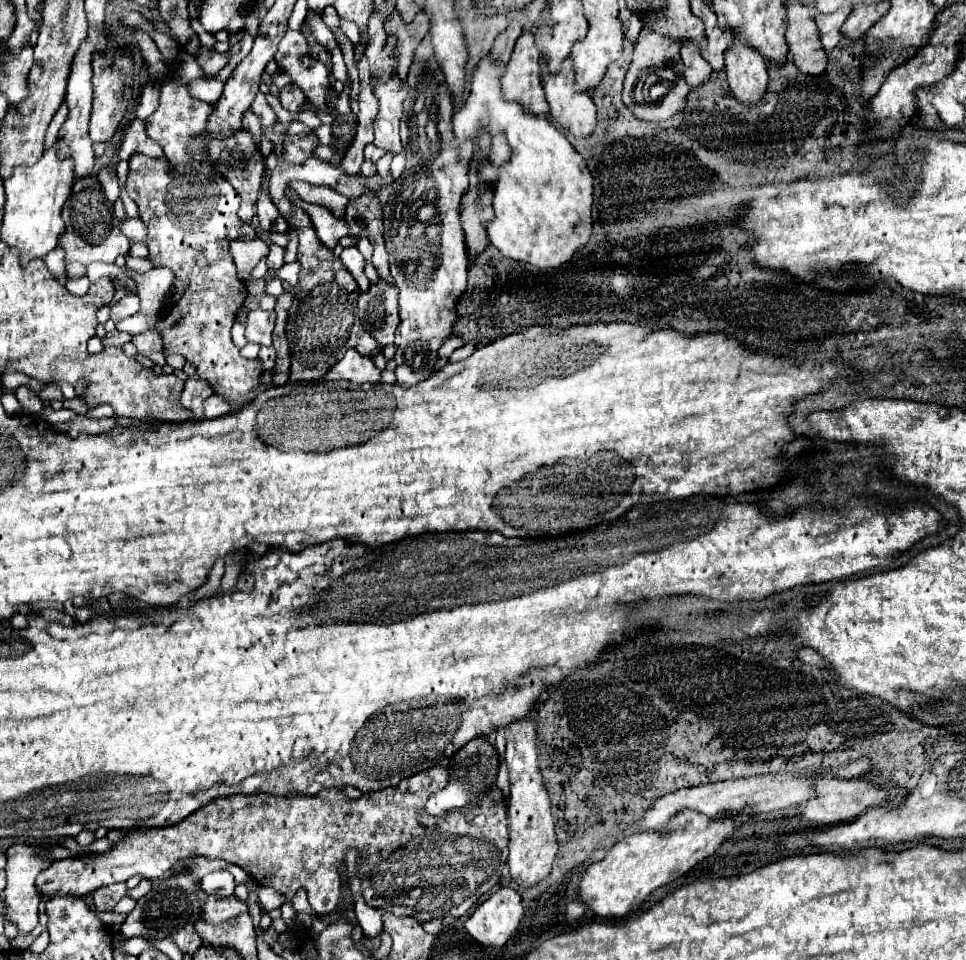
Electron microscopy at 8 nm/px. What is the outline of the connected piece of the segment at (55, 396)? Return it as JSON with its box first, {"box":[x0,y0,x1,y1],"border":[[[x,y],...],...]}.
{"box":[37,385,64,402],"border":[[[45,385],[43,389],[37,393],[37,396],[41,400],[46,400],[49,402],[54,400],[64,401],[62,391],[57,385]]]}

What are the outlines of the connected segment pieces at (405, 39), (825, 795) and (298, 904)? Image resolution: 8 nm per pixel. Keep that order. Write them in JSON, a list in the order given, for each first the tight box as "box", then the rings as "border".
[{"box":[386,11,428,79],"border":[[[392,11],[390,19],[386,21],[386,29],[392,31],[398,39],[398,45],[396,45],[398,47],[398,75],[402,75],[406,79],[408,69],[412,65],[414,49],[428,33],[428,15],[424,11],[420,11],[420,13],[416,13],[412,23],[402,23],[400,13]]]},{"box":[798,777,884,823],"border":[[[822,777],[814,783],[814,791],[816,791],[816,797],[808,799],[806,805],[800,807],[798,817],[816,821],[816,823],[838,823],[838,821],[854,819],[862,811],[866,811],[872,805],[878,805],[884,799],[884,791],[880,791],[878,787],[874,787],[866,781],[858,781],[858,779],[844,781],[844,779],[836,779],[836,777]]]},{"box":[292,889,316,915],"border":[[[300,889],[294,897],[292,897],[292,905],[294,905],[294,909],[300,913],[300,911],[304,911],[304,913],[310,913],[310,915],[316,915],[314,911],[312,911],[312,907],[308,905],[308,897],[306,897],[306,891],[304,889]]]}]

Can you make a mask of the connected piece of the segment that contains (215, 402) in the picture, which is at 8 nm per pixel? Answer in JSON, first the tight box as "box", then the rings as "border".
{"box":[204,395,230,419],"border":[[[212,395],[204,403],[204,417],[206,419],[218,419],[222,415],[230,413],[230,405],[224,399],[218,399],[218,395]]]}

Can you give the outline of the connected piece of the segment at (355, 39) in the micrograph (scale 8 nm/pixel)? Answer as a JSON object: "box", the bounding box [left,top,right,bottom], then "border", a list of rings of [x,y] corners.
{"box":[340,19,360,47],"border":[[[342,19],[342,21],[340,21],[340,29],[342,29],[342,31],[344,31],[344,35],[354,43],[354,47],[356,47],[356,45],[360,45],[360,29],[356,27],[356,23]]]}

